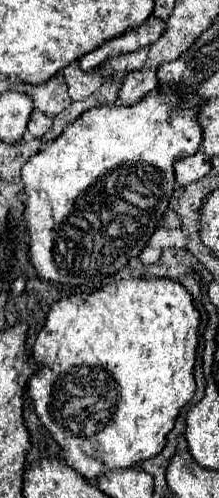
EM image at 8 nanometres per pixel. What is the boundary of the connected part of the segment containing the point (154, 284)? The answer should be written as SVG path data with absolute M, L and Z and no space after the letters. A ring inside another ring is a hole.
M151 276L151 278L121 278L113 284L103 286L97 292L67 296L67 298L63 298L63 300L59 300L51 306L51 310L47 312L45 326L37 334L37 340L33 344L33 358L41 368L31 378L27 392L29 392L29 398L33 400L33 404L35 404L35 412L37 412L39 420L51 432L51 436L57 440L57 444L63 448L63 458L65 458L67 466L71 466L83 478L93 480L93 478L97 478L97 474L103 474L103 472L115 470L115 468L131 468L137 462L153 458L155 454L161 452L161 448L165 446L165 436L171 432L177 414L195 394L193 366L195 366L195 352L197 352L197 344L199 344L199 324L201 324L201 316L199 316L197 308L193 306L191 292L171 278L155 278L155 276ZM99 412L113 412L113 416L97 432Z

